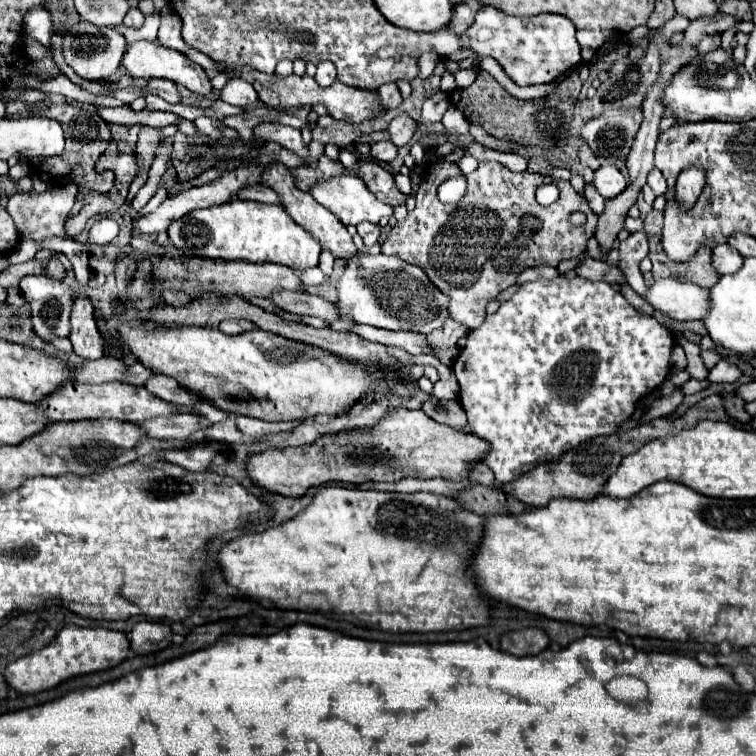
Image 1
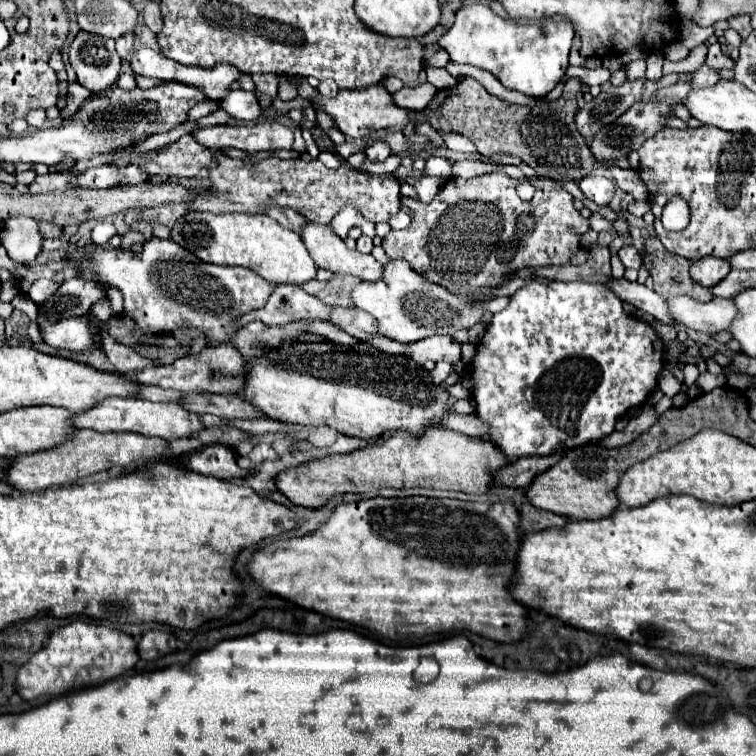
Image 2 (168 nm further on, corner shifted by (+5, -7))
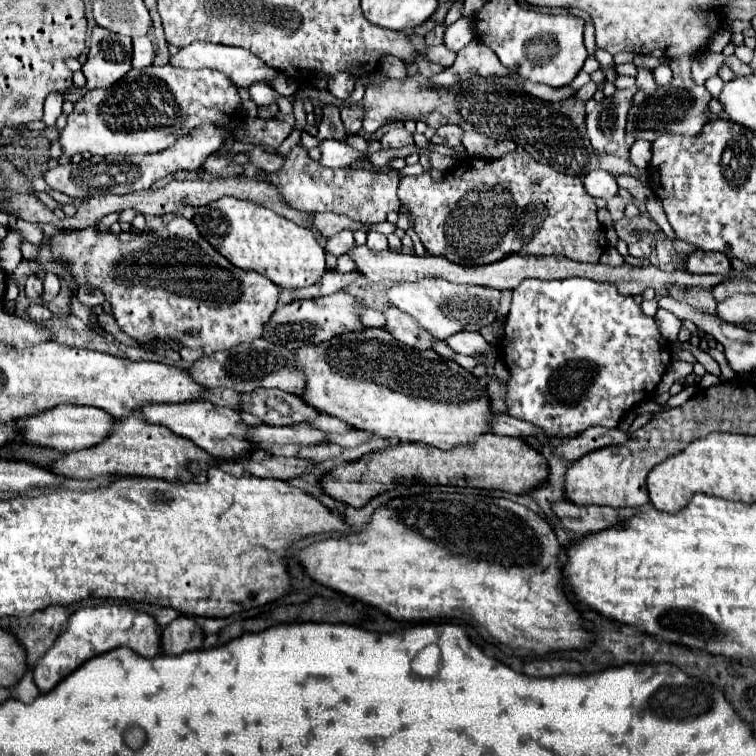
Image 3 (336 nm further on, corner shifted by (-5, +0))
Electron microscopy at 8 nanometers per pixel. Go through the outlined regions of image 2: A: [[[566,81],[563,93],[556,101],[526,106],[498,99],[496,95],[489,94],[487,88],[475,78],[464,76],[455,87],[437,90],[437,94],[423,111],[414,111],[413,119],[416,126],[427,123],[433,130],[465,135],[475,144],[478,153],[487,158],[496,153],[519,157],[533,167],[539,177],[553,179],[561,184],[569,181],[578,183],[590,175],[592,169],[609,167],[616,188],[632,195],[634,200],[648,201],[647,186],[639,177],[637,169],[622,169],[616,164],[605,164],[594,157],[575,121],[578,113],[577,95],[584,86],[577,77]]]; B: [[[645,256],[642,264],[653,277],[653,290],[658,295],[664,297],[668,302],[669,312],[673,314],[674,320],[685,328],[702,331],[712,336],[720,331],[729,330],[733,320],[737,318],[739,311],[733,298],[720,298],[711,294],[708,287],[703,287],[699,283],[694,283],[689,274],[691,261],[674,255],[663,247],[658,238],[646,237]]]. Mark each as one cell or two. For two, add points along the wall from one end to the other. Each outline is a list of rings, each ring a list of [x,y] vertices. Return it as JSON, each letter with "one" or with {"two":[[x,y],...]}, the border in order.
{"A":"one","B":{"two":[[713,295],[705,302],[700,302],[688,295],[676,295],[670,297],[667,301]]}}

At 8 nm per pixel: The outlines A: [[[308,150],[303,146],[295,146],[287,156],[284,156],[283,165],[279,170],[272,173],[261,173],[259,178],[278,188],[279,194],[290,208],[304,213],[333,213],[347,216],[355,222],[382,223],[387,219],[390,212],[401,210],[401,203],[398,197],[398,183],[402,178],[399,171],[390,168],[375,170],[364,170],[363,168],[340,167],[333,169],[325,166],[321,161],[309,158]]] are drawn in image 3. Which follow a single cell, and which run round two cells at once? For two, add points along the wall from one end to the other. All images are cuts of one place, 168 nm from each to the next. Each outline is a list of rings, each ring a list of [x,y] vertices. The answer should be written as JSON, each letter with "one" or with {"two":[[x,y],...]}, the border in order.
{"A":"one"}

